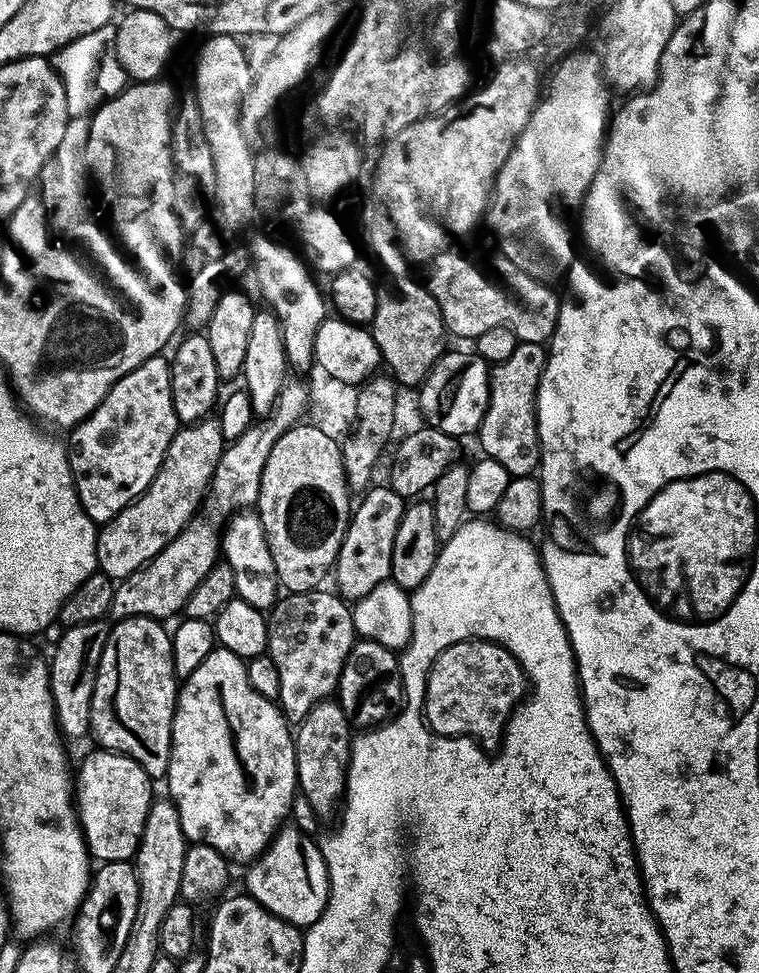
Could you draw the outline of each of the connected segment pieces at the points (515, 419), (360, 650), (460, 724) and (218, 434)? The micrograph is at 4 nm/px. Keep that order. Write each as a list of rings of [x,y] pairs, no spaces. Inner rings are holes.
[[[517,343],[501,364],[493,363],[488,378],[488,409],[478,429],[480,448],[487,459],[499,462],[509,477],[531,476],[540,466],[536,425],[536,391],[548,352],[543,344]]]
[[[357,639],[353,648],[346,655],[338,687],[338,701],[351,727],[356,730],[371,730],[385,723],[397,707],[396,700],[398,702],[404,700],[404,675],[400,673],[397,653],[373,640]]]
[[[463,640],[451,644],[433,662],[424,695],[424,718],[438,736],[461,736],[464,732],[494,734],[506,714],[518,705],[514,698],[525,697],[524,668],[514,654],[493,640]]]
[[[219,419],[200,420],[197,424],[185,424],[176,429],[174,438],[162,458],[162,466],[158,466],[158,474],[150,482],[150,486],[137,500],[132,500],[121,512],[103,525],[96,533],[96,567],[113,582],[125,580],[140,568],[145,567],[162,551],[186,525],[197,515],[196,507],[201,507],[206,493],[212,483],[212,475],[222,458],[226,441],[220,429]]]

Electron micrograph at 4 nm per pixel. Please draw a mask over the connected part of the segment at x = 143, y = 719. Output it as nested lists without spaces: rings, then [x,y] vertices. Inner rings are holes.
[[[128,616],[124,620],[116,620],[113,623],[113,628],[109,630],[108,637],[104,640],[104,649],[100,652],[100,665],[96,668],[96,676],[94,672],[94,679],[90,684],[90,695],[92,698],[92,727],[90,729],[91,735],[94,737],[96,735],[96,740],[101,749],[107,750],[109,752],[121,752],[123,756],[129,756],[130,758],[134,758],[134,762],[138,762],[138,766],[142,766],[142,770],[146,770],[146,774],[153,778],[164,778],[167,777],[168,774],[168,763],[170,762],[170,754],[172,753],[172,719],[174,718],[174,714],[176,713],[176,698],[178,695],[178,677],[176,671],[174,670],[174,662],[172,661],[172,638],[169,632],[169,629],[165,627],[161,621],[152,620],[149,616]]]

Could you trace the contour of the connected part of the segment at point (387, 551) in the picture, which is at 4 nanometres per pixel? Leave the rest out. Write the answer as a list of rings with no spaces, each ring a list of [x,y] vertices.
[[[391,486],[376,487],[369,487],[359,497],[358,503],[353,507],[346,534],[342,538],[342,546],[338,550],[334,588],[348,602],[355,602],[370,594],[374,586],[385,583],[392,575],[394,534],[398,534],[398,522],[402,522],[406,500]]]

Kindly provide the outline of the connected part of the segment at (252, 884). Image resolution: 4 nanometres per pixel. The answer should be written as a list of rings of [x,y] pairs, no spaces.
[[[281,827],[272,837],[265,852],[247,865],[248,873],[244,876],[244,884],[248,887],[245,888],[247,895],[254,897],[266,910],[270,910],[270,914],[296,925],[301,930],[307,930],[314,922],[318,922],[328,901],[328,863],[320,853],[320,845],[315,839],[312,841],[300,828],[288,827]]]

